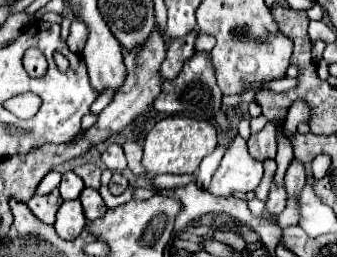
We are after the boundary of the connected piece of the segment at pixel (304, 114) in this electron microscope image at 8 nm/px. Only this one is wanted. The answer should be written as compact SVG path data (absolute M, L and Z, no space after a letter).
M296 101L290 111L288 111L288 117L286 117L286 123L284 123L284 131L292 137L296 133L296 127L298 123L302 121L308 121L310 119L310 109L306 107L304 101Z

